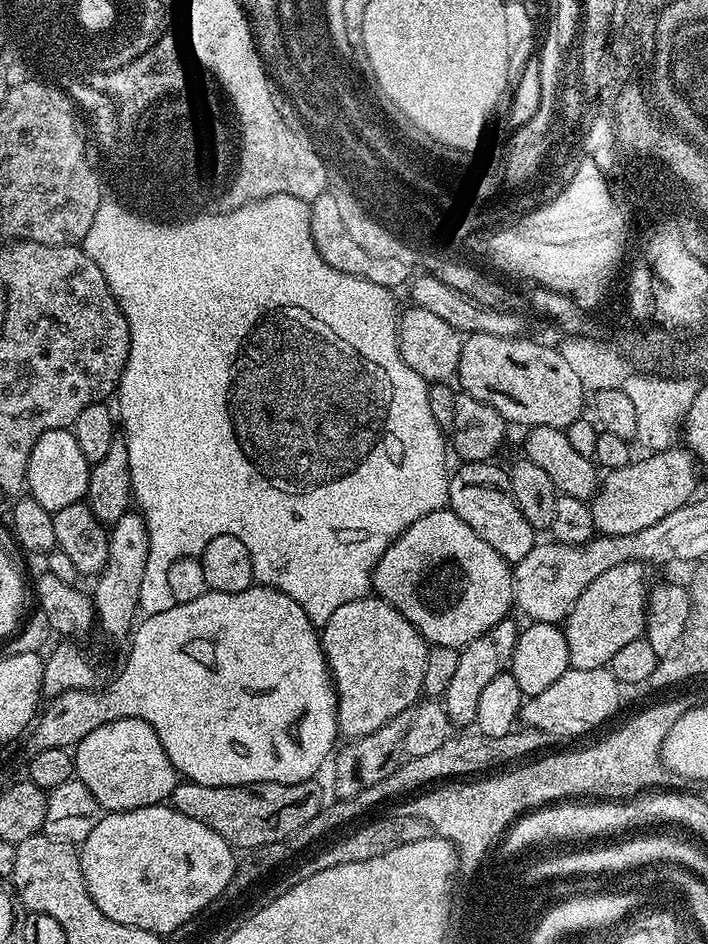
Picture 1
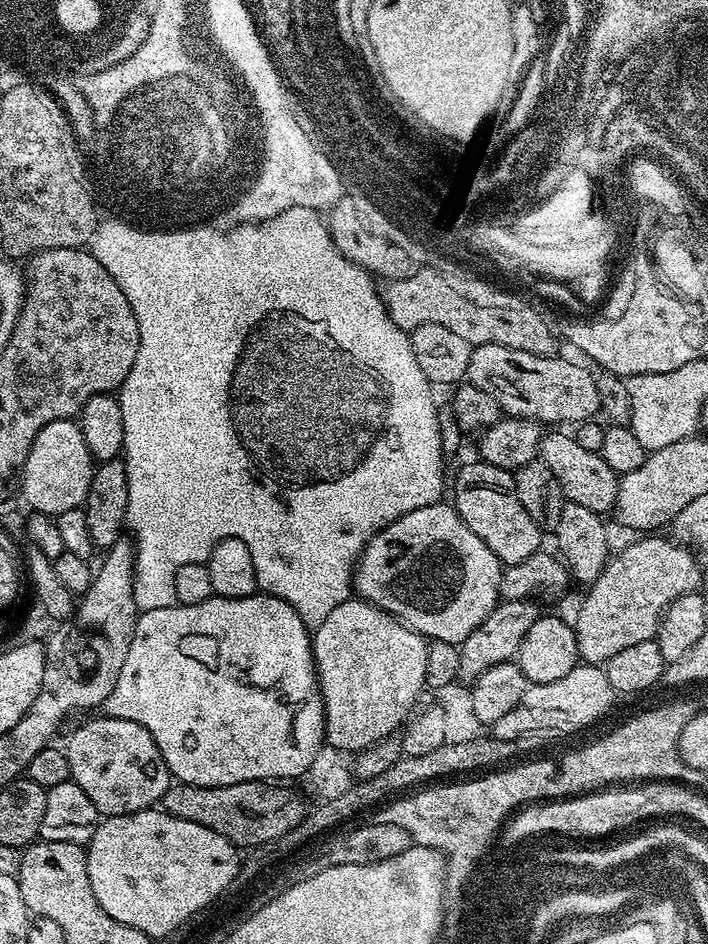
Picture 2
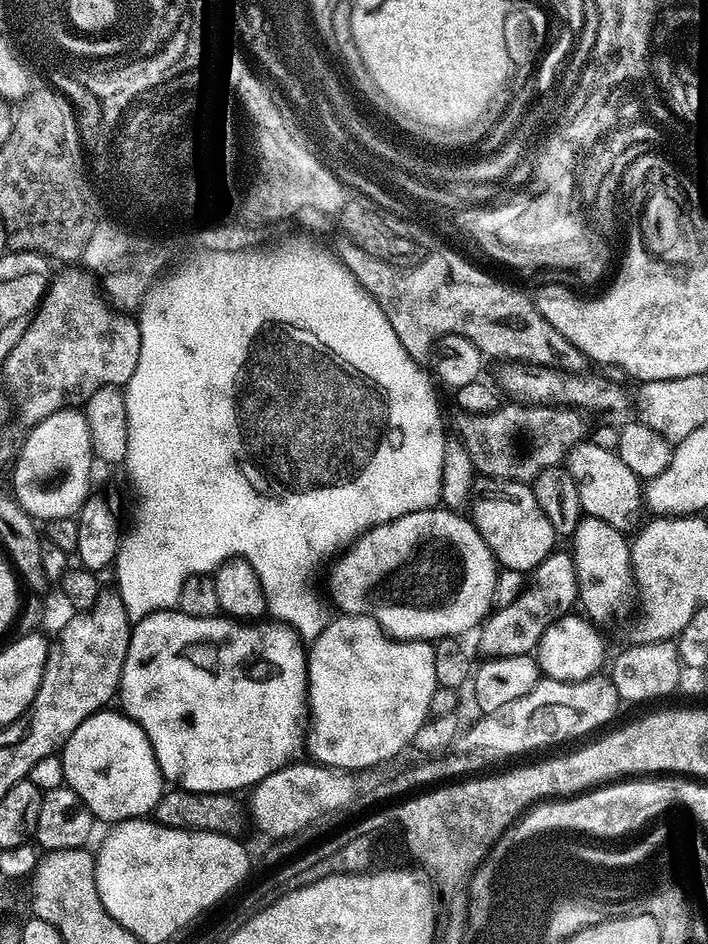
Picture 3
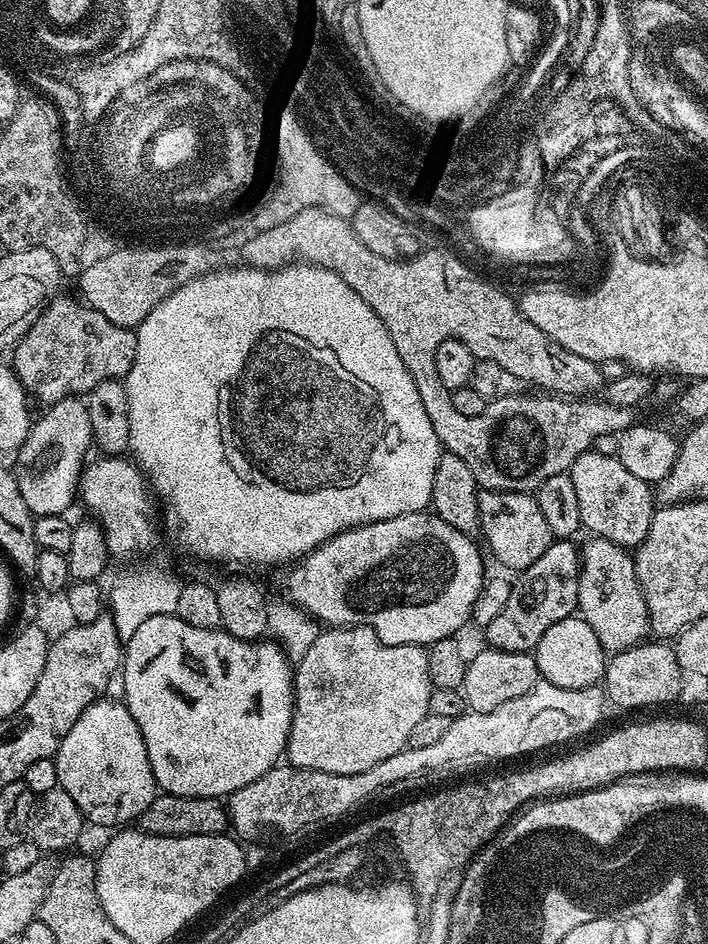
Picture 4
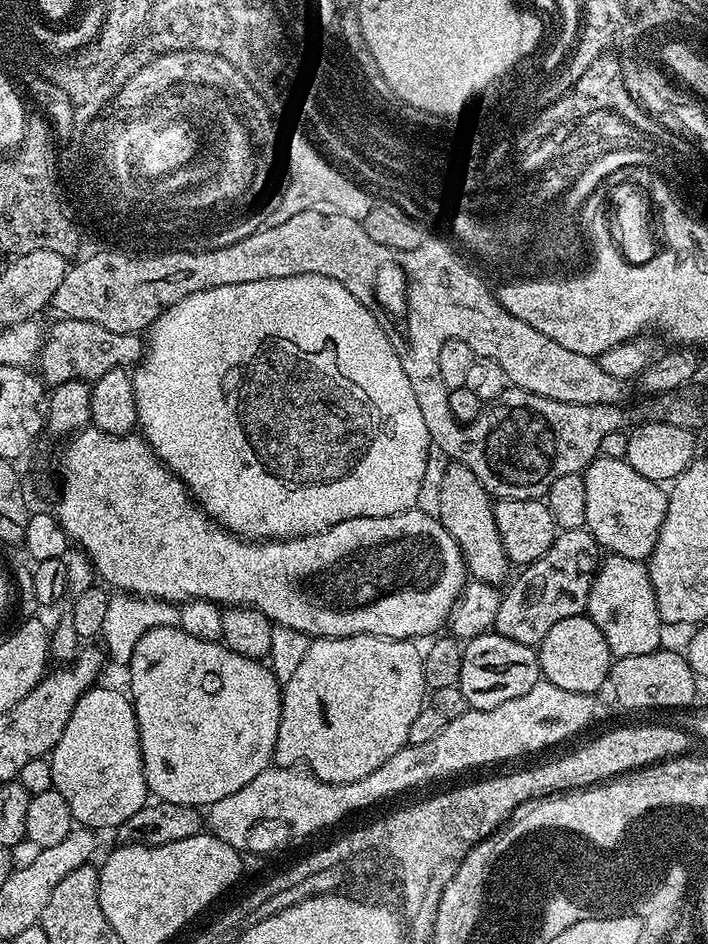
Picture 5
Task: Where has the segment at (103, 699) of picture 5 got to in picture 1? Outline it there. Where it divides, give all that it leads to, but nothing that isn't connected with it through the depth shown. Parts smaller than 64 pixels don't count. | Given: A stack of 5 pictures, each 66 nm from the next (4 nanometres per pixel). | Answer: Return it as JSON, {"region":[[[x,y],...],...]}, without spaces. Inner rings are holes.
{"region":[[[126,718],[98,726],[74,749],[75,779],[81,780],[98,798],[105,813],[129,812],[163,804],[171,797],[178,783],[178,773],[158,734],[145,720]]]}

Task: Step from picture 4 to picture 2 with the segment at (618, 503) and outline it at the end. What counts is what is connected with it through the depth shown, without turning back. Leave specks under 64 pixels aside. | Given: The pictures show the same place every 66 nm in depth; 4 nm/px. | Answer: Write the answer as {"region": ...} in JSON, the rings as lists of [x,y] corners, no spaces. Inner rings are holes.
{"region":[[[552,430],[549,434],[541,435],[539,459],[546,462],[546,466],[550,466],[550,470],[554,473],[554,478],[558,478],[558,482],[562,486],[565,497],[569,501],[588,507],[590,510],[599,513],[611,513],[616,506],[618,498],[618,490],[620,489],[620,476],[614,470],[610,470],[610,466],[606,466],[606,462],[600,457],[598,452],[591,452],[582,446],[578,446],[575,435],[566,433],[564,430]]]}

